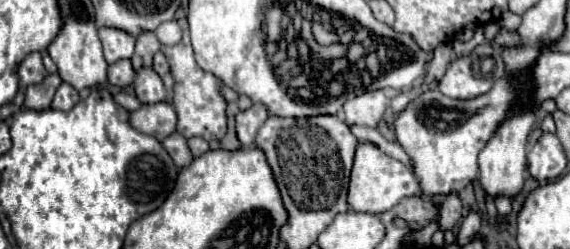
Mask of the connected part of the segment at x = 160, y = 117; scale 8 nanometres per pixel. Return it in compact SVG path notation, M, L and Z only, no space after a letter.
M171 103L141 105L139 109L129 113L129 123L133 129L163 141L167 135L171 135L175 131L177 115L175 115L175 109Z

